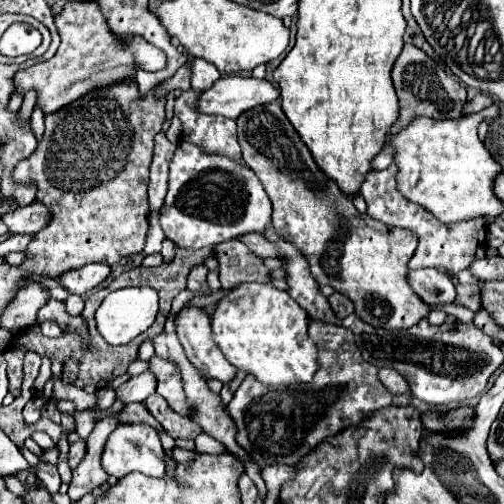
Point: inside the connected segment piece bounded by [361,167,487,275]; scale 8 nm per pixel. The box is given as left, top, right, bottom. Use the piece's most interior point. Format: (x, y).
(453, 247)

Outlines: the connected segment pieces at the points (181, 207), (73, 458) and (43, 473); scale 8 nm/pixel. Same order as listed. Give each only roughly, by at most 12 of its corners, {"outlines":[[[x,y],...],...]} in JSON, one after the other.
{"outlines":[[[181,141],[159,211],[181,249],[265,233],[247,165]],[[71,443],[69,465],[75,469],[85,453],[85,443]],[[41,461],[35,467],[49,493],[61,487],[55,465]]]}

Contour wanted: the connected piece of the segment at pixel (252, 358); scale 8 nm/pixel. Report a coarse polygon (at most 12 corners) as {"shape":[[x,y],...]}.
{"shape":[[239,283],[213,339],[267,385],[309,383],[309,315],[287,291]]}

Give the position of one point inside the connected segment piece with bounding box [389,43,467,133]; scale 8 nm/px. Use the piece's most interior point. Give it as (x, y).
(423, 88)

